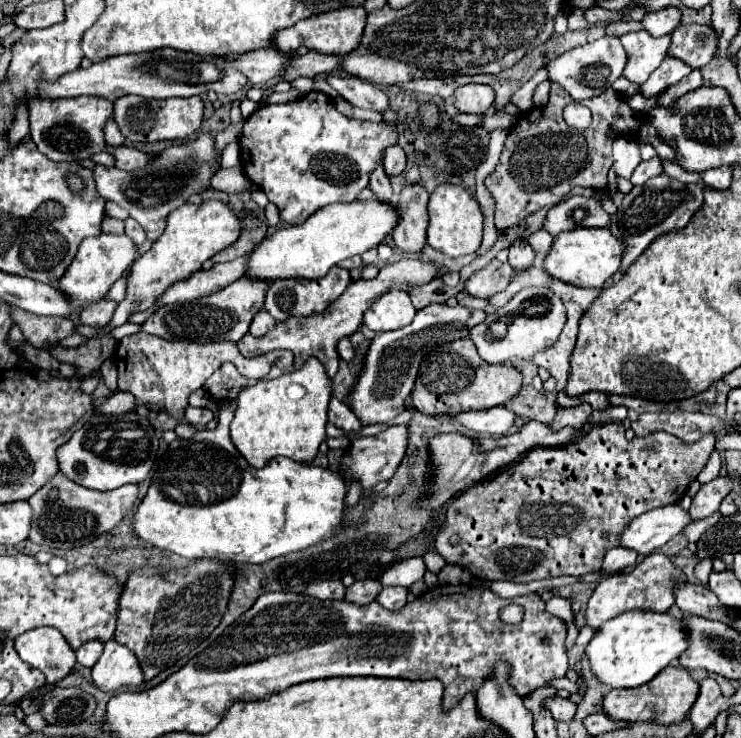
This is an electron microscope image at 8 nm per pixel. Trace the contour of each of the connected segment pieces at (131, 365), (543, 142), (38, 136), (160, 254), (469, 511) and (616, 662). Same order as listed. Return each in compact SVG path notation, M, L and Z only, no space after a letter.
M145 332L125 336L123 340L119 340L119 346L115 352L115 364L119 372L119 390L131 392L137 398L137 404L141 406L145 406L147 402L165 406L167 414L177 420L183 418L189 394L199 390L205 384L205 380L225 360L233 362L241 375L255 378L255 380L265 378L273 366L281 370L289 370L293 366L293 356L283 350L275 350L275 352L269 352L257 358L243 358L235 342L209 342L209 344L197 344L197 342L187 342L187 340L171 342L171 340L151 336Z
M551 84L551 96L545 108L535 108L523 112L515 126L509 130L501 160L493 174L485 178L487 190L497 200L495 226L497 230L507 230L523 222L529 214L543 206L557 204L575 186L605 188L607 172L611 168L611 138L609 126L617 136L637 134L644 119L632 110L623 96L613 88L603 94L589 98L587 108L593 112L593 124L585 132L577 132L563 120L563 108L567 106L567 92L557 84Z
M77 96L59 100L33 100L29 108L31 140L39 152L55 162L63 160L89 160L93 154L103 152L105 136L103 126L113 116L113 102L99 96Z
M207 200L197 206L183 204L179 206L179 210L173 210L167 218L167 228L161 238L153 242L149 252L133 262L127 298L118 304L111 321L99 330L98 336L109 334L112 329L125 324L131 315L151 308L155 298L161 296L171 284L191 276L201 268L205 260L209 260L219 250L231 246L239 238L239 232L239 216L229 204L221 200Z
M615 422L593 424L591 430L579 434L567 446L557 446L557 448L535 446L523 458L513 462L511 466L505 466L495 476L491 476L491 478L487 478L483 482L477 482L475 486L471 486L469 490L465 490L457 498L453 498L447 504L445 520L443 520L443 524L441 524L441 528L439 528L437 536L435 536L433 548L435 548L437 554L441 554L445 558L447 564L459 564L465 570L469 570L473 578L479 578L479 580L509 580L509 582L523 584L523 582L531 582L531 580L543 580L543 578L555 578L555 576L567 576L567 574L585 576L585 574L597 572L601 568L601 562L603 562L607 550L617 546L619 534L627 526L627 522L631 522L631 518L635 518L635 516L639 516L639 514L643 514L647 510L659 508L659 506L677 504L683 498L683 494L687 492L689 484L703 470L703 466L705 466L709 454L713 452L713 448L715 448L715 436L713 434L707 434L699 442L693 442L693 444L687 444L687 442L667 434L667 432L655 432L655 434L649 434L645 438L627 440L625 434L623 434L623 424L615 424Z
M631 610L599 626L597 634L585 648L595 678L609 688L637 688L655 678L671 660L687 648L685 626L669 614Z

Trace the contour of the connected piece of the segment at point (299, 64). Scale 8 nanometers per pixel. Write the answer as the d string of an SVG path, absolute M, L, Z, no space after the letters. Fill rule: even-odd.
M309 50L305 56L295 56L291 60L291 70L287 70L287 82L293 82L299 76L315 78L315 74L329 74L335 72L341 74L341 56L333 54L319 54L315 50Z

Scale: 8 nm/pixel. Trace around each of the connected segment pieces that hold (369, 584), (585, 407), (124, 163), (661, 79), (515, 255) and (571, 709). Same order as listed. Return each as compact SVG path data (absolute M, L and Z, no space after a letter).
M357 580L347 588L347 602L353 604L367 604L373 602L383 586L377 580Z
M583 402L579 406L571 406L571 408L557 408L557 416L551 422L551 428L559 430L563 426L573 426L573 428L581 430L585 426L585 422L589 420L591 412L593 412L593 408L587 402Z
M107 146L107 152L111 152L117 158L117 168L121 168L121 170L141 168L149 162L149 158L155 158L153 154L147 154L147 152L141 152L135 148L127 148L127 146L119 146L119 148Z
M665 58L661 62L661 66L651 74L651 78L647 82L641 84L641 94L645 98L653 98L659 92L663 92L667 86L677 84L681 78L685 78L691 72L689 66L685 66L683 62L679 62L677 58Z
M515 240L509 248L509 264L513 270L527 270L527 266L533 266L535 252L527 244L527 240Z
M553 696L553 698L543 700L543 708L549 708L549 712L555 720L573 720L577 706L569 698Z

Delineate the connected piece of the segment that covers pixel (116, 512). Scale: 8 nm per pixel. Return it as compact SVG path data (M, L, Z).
M57 472L47 486L39 488L37 494L29 498L29 504L33 508L33 524L29 532L29 540L47 548L59 548L59 550L71 550L85 546L105 534L107 530L115 528L133 508L137 500L137 484L127 484L121 488L115 488L113 492L97 492L83 488L69 478L65 478L61 472Z

